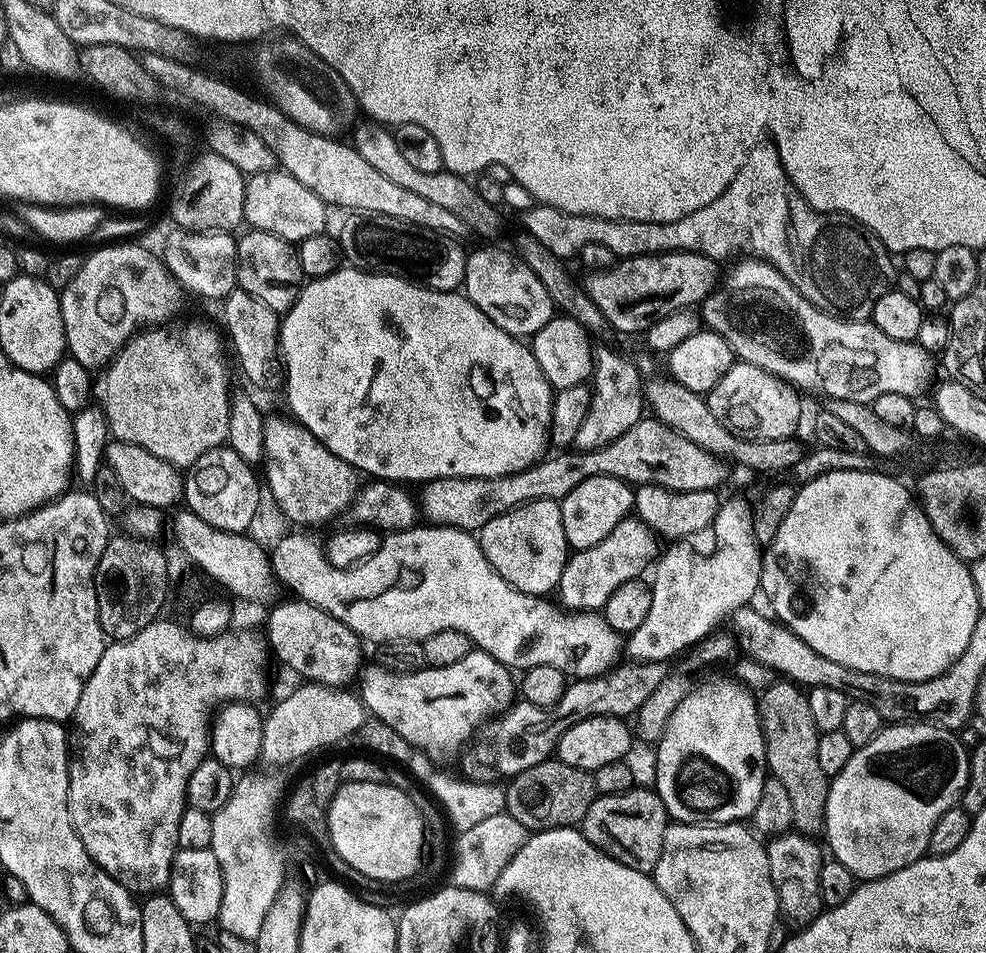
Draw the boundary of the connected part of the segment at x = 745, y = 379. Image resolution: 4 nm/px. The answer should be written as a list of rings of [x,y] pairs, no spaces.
[[[738,362],[706,393],[708,409],[731,432],[749,440],[796,436],[801,393],[787,381],[756,365]]]

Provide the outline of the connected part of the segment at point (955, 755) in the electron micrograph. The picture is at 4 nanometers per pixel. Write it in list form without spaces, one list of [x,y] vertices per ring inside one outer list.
[[[888,724],[880,729],[880,733],[870,743],[855,749],[850,762],[846,762],[846,766],[842,766],[842,770],[837,776],[831,777],[828,797],[826,798],[822,836],[823,839],[828,839],[828,848],[832,851],[829,852],[831,859],[842,862],[842,866],[846,866],[846,870],[850,870],[850,874],[854,874],[857,881],[877,880],[910,866],[916,860],[924,859],[930,842],[930,834],[934,831],[934,822],[938,822],[938,818],[942,818],[942,814],[946,814],[946,810],[957,807],[966,790],[966,782],[970,774],[970,766],[968,765],[970,752],[967,747],[964,749],[963,742],[956,736],[959,735],[955,731],[939,728],[933,724]]]

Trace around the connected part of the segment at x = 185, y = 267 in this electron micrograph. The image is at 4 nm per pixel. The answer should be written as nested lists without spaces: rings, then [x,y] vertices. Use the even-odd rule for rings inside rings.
[[[172,230],[164,244],[162,259],[172,276],[189,293],[197,292],[216,302],[236,289],[236,241],[232,232],[185,232]]]

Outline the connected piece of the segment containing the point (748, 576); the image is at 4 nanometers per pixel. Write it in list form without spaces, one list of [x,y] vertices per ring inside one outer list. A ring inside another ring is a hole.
[[[727,500],[721,503],[720,509],[712,520],[710,535],[716,545],[712,552],[703,556],[696,552],[692,545],[693,541],[688,538],[681,538],[669,543],[661,551],[654,567],[650,572],[650,587],[652,597],[650,598],[650,611],[646,613],[646,619],[642,626],[634,630],[627,637],[626,652],[632,660],[662,660],[671,661],[679,657],[704,637],[712,635],[721,627],[720,624],[726,618],[731,617],[733,612],[739,608],[749,607],[752,600],[760,592],[760,579],[762,578],[762,546],[756,541],[755,522],[753,505],[747,504],[744,500]]]

